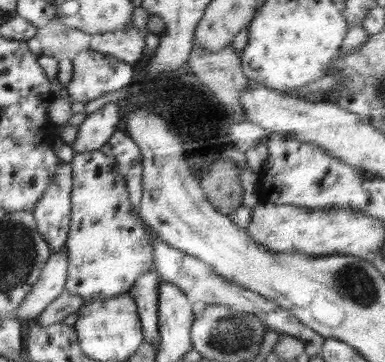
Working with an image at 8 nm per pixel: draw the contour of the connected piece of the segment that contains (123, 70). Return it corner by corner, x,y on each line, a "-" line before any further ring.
90,49
82,51
75,55
72,65
73,74
65,97
78,103
87,104
132,83
133,65
118,62
108,54

